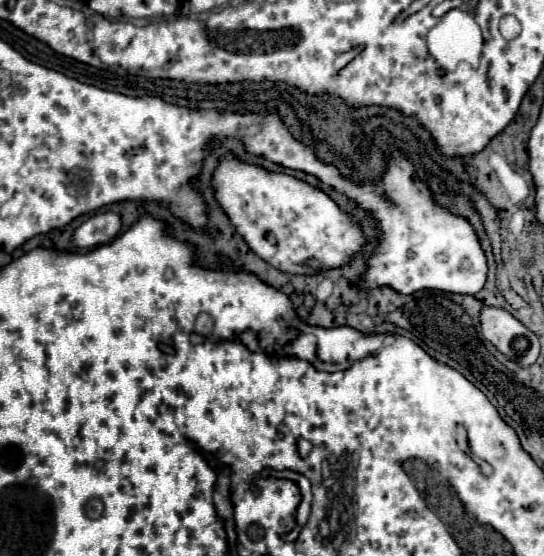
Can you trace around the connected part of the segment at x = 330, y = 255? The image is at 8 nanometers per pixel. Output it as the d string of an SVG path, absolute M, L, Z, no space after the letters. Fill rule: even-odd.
M234 153L220 157L212 173L214 199L248 243L272 267L292 275L316 275L346 265L366 245L366 235L356 219L340 209L322 189L260 165L240 161Z

